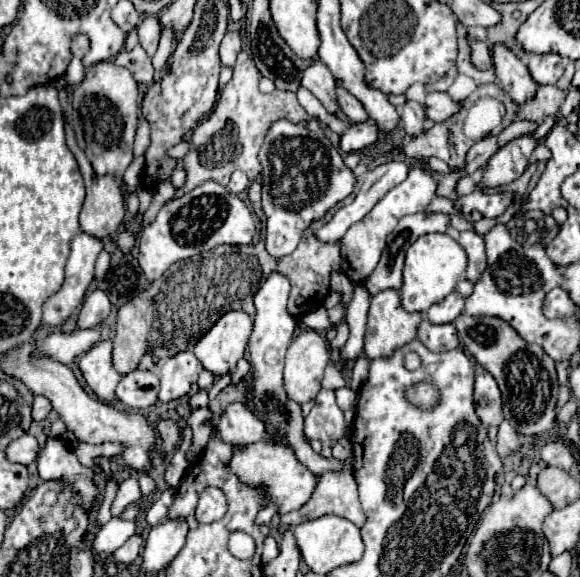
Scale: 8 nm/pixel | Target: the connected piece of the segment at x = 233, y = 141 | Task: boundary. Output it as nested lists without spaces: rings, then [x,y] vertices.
[[[241,52],[233,68],[233,78],[221,92],[221,98],[215,104],[211,116],[205,116],[187,138],[193,144],[193,148],[183,158],[183,168],[187,172],[187,182],[183,186],[185,192],[191,192],[193,188],[205,184],[207,180],[227,186],[229,176],[235,170],[243,170],[249,180],[255,180],[261,174],[257,152],[259,152],[259,146],[263,144],[263,132],[267,132],[267,124],[279,118],[287,118],[295,124],[309,120],[307,112],[297,102],[297,96],[293,92],[273,90],[271,94],[261,94],[259,76],[261,74],[255,68],[253,60],[245,52]]]

